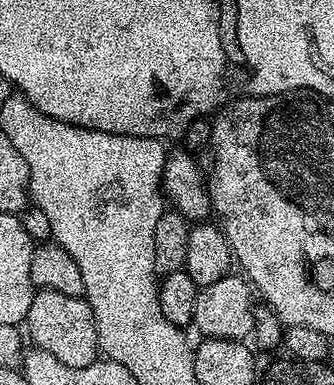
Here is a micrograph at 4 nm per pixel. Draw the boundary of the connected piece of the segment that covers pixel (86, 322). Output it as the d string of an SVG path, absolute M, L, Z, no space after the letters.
M38 289L33 298L33 306L29 306L25 332L34 347L53 354L53 358L57 358L57 362L65 362L65 366L84 368L100 359L95 315L83 296L57 294L57 290Z

